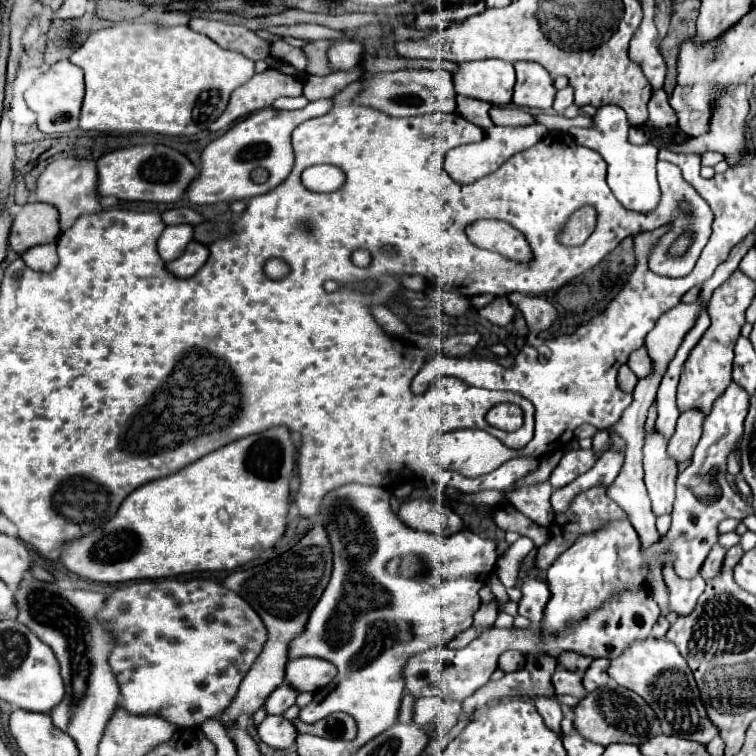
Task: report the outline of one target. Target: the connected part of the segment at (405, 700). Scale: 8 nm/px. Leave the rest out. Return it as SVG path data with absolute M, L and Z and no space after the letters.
M406 693L406 695L402 697L398 723L412 723L412 717L414 717L414 703L416 703L416 697L412 697L410 693Z

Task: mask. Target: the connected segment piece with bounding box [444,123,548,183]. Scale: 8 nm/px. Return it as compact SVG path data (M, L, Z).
M539 123L522 125L522 127L493 125L487 131L490 131L490 135L486 134L482 141L455 147L446 154L444 169L452 175L454 181L470 183L470 181L476 181L480 177L493 173L502 165L502 161L510 159L518 151L524 151L524 149L534 146L548 133L546 127Z

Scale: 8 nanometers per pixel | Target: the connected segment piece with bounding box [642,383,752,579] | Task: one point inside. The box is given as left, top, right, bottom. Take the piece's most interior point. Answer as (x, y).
(704, 496)

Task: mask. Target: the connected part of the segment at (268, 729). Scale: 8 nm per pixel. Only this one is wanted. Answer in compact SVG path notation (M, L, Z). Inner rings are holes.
M268 715L260 725L258 725L258 735L260 739L276 749L288 749L294 745L298 731L292 725L292 721L280 717L280 715Z

